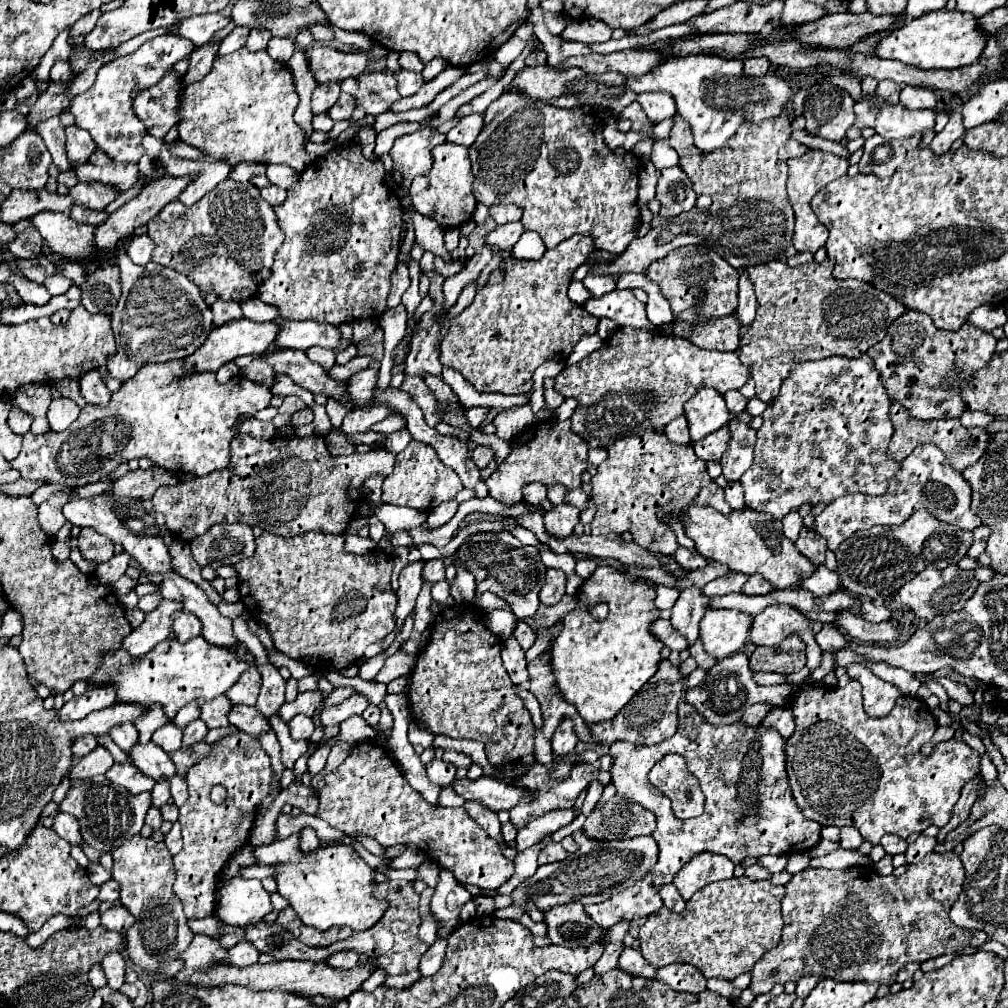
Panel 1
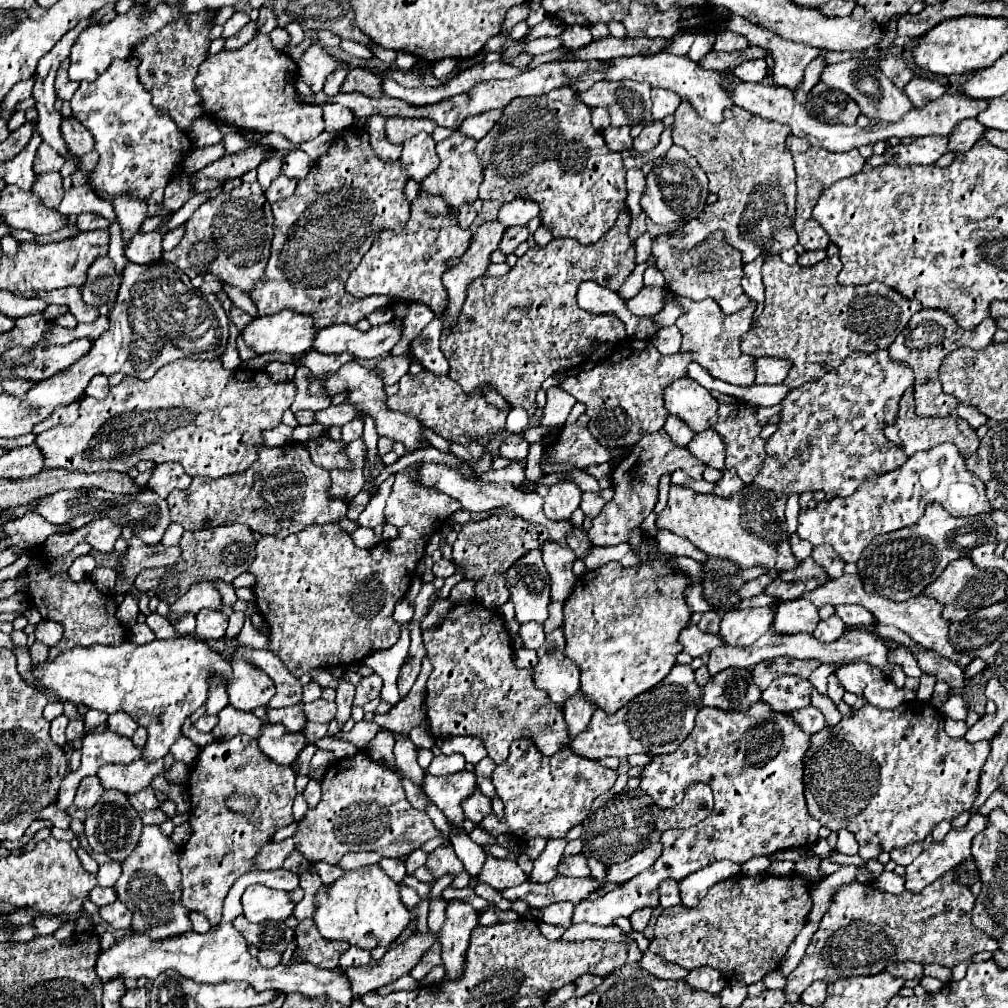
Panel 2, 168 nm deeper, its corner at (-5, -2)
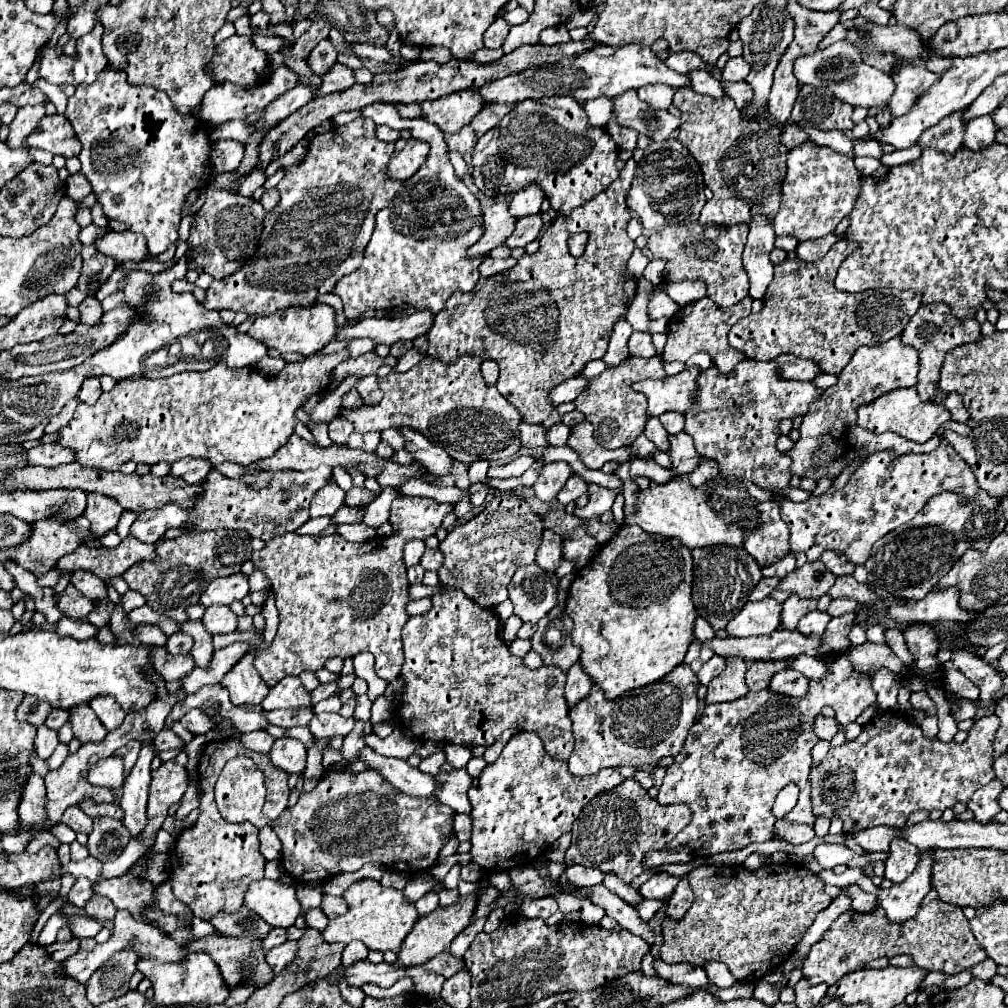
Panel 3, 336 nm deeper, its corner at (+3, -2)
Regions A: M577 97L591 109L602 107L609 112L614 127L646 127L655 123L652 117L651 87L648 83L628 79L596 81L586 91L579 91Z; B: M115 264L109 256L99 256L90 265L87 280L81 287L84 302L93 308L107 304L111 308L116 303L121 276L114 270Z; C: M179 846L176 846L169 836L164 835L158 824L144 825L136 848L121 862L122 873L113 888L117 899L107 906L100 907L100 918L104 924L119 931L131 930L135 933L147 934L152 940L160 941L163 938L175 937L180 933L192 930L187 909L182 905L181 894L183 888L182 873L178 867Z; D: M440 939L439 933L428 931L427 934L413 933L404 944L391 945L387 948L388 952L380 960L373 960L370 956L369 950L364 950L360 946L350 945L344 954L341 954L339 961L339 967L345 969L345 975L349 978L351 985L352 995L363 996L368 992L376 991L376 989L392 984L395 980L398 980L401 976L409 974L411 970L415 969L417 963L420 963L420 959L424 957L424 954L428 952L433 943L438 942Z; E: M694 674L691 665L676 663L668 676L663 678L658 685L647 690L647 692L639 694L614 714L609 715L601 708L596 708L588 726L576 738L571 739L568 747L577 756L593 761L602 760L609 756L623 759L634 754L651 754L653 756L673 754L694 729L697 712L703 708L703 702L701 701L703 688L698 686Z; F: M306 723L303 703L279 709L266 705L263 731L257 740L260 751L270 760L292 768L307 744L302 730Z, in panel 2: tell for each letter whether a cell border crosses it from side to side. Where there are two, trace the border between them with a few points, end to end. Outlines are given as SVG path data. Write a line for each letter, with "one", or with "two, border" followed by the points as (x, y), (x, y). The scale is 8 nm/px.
A: one
B: one
C: two, border (117, 899), (131, 911), (130, 929)
D: two, border (372, 960), (358, 965), (345, 969)
E: one
F: two, border (264, 723), (267, 722), (271, 725), (280, 724), (290, 731), (302, 731)

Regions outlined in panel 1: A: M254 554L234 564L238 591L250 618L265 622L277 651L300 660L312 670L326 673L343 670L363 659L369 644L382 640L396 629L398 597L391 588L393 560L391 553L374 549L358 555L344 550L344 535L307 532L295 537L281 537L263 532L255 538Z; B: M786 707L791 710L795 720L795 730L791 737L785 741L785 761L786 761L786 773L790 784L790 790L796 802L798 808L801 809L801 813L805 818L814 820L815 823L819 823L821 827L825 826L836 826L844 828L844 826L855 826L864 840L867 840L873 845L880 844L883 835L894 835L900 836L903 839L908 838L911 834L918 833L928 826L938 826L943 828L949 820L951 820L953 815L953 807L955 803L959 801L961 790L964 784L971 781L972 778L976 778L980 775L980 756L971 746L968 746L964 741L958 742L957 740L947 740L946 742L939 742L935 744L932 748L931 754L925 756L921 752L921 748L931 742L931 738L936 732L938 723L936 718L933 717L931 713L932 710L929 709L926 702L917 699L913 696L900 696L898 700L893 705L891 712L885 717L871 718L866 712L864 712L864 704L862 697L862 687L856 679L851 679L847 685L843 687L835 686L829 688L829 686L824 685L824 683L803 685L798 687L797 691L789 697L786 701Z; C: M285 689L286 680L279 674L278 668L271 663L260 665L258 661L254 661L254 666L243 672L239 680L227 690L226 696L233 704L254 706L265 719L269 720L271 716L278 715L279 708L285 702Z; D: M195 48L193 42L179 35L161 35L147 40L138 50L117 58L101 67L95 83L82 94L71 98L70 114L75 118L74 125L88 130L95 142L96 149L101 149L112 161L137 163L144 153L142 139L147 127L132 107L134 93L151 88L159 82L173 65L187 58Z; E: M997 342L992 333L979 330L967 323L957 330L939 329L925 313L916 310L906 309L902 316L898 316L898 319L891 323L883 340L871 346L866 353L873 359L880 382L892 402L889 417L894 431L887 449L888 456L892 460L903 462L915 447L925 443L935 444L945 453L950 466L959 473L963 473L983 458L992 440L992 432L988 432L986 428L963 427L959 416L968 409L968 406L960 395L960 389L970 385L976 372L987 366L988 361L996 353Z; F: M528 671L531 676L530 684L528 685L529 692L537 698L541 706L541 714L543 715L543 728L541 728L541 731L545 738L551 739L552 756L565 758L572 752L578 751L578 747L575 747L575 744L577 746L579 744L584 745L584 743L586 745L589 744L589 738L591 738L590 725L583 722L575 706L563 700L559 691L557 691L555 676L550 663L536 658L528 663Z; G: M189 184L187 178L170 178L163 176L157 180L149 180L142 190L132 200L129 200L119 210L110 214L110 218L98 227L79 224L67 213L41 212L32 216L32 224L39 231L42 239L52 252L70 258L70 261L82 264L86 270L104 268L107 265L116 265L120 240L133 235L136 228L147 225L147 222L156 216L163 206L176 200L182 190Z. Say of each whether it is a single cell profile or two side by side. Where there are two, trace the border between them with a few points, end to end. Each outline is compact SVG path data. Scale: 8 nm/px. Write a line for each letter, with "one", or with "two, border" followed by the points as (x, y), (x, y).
A: one
B: one
C: two, border (254, 666), (261, 677), (261, 684), (254, 706)
D: one
E: two, border (892, 403), (898, 401), (912, 415), (919, 419), (958, 418)
F: two, border (551, 739), (555, 728), (565, 717), (573, 723), (574, 734), (580, 743)
G: two, border (96, 227), (93, 241), (100, 250), (108, 250), (111, 247), (117, 246)

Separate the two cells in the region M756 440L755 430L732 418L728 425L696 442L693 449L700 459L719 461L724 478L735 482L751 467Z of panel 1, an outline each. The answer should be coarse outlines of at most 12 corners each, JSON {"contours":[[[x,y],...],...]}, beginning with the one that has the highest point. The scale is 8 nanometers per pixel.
{"contours":[[[732,418],[731,440],[720,462],[729,482],[751,467],[756,431]],[[728,425],[693,445],[695,455],[721,460],[727,452],[731,432]]]}

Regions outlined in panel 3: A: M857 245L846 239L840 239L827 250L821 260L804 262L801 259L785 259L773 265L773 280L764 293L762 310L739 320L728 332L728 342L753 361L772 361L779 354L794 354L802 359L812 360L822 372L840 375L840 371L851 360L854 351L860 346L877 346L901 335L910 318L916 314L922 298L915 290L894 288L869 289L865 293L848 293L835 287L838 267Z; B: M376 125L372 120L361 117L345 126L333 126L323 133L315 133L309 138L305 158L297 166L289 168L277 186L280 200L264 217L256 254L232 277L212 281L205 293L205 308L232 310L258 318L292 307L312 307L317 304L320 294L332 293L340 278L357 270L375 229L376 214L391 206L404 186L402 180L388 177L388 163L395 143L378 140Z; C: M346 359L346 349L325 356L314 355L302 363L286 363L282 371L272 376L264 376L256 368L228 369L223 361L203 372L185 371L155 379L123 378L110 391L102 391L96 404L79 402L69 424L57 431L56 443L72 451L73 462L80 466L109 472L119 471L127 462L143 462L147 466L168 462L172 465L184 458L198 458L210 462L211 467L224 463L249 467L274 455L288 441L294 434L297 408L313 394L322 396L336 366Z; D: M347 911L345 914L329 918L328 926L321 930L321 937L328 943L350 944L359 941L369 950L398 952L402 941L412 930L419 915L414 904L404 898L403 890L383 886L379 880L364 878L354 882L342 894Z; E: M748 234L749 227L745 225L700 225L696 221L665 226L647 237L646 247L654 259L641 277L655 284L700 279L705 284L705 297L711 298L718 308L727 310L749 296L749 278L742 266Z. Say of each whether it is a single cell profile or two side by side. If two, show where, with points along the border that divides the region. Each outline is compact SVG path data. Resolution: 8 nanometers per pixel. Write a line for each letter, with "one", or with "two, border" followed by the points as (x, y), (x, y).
A: one
B: one
C: one
D: one
E: two, border (654, 258), (657, 257), (664, 262), (661, 271), (661, 278), (664, 281)

